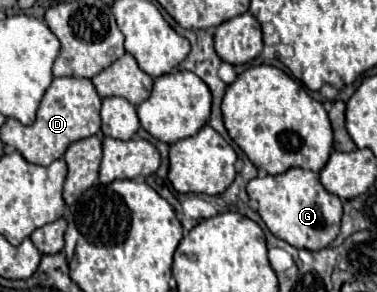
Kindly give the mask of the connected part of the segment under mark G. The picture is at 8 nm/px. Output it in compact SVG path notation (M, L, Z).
M290 168L278 176L254 178L248 182L246 192L252 200L258 202L258 214L262 216L268 230L300 250L320 250L330 246L340 230L342 202L338 196L324 190L318 180L318 174L312 170Z

